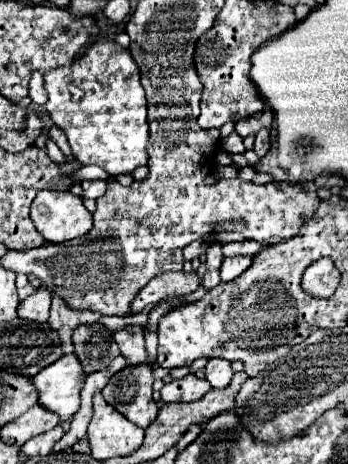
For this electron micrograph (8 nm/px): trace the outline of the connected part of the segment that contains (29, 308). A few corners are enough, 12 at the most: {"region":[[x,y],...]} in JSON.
{"region":[[38,289],[18,305],[18,317],[44,323],[50,291]]}

